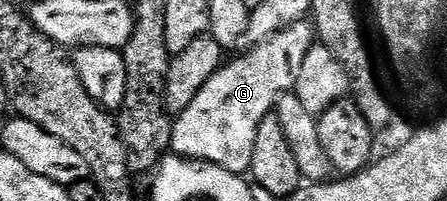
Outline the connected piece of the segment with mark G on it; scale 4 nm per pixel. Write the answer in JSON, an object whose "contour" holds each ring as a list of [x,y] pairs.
{"contour":[[[303,19],[266,40],[262,49],[257,50],[260,51],[257,55],[249,59],[236,59],[233,63],[225,62],[216,70],[214,77],[202,85],[202,93],[198,93],[198,97],[194,97],[194,101],[190,101],[190,105],[186,105],[186,109],[175,116],[171,154],[180,155],[184,159],[203,159],[205,163],[217,163],[236,175],[251,172],[258,127],[268,115],[273,114],[280,96],[295,90],[302,63],[315,43],[315,26]]]}

